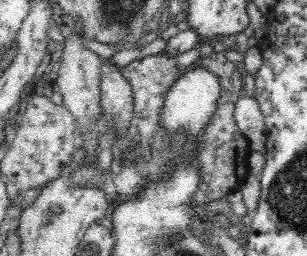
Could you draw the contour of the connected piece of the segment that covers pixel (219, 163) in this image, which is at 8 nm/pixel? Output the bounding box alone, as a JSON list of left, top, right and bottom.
[105,44,251,208]

